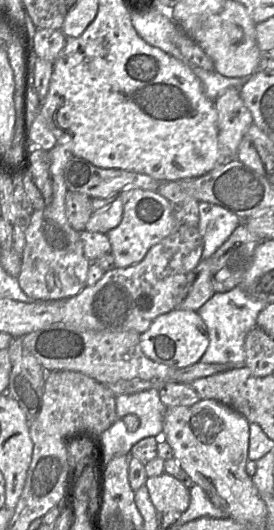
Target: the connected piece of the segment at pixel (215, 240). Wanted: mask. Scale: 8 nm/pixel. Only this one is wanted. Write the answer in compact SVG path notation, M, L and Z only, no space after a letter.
M201 201L198 204L198 230L204 240L202 259L211 257L229 238L242 219L230 210Z

